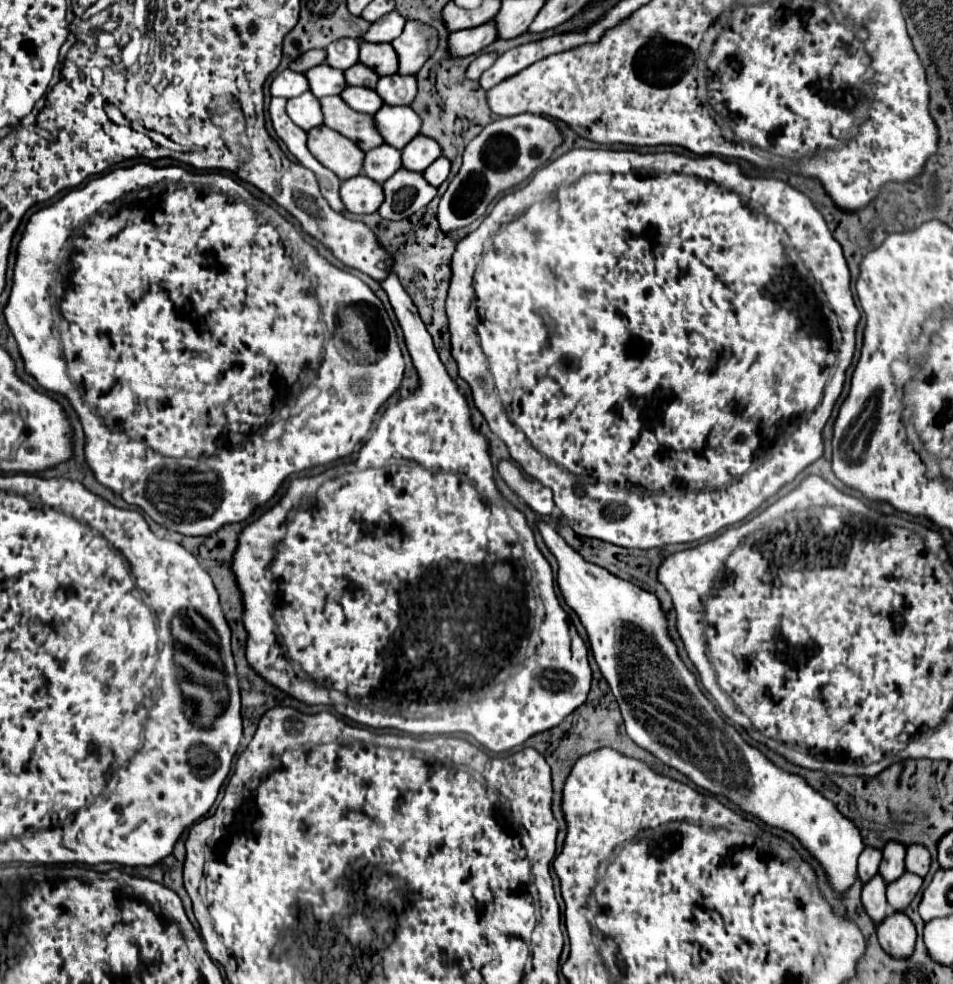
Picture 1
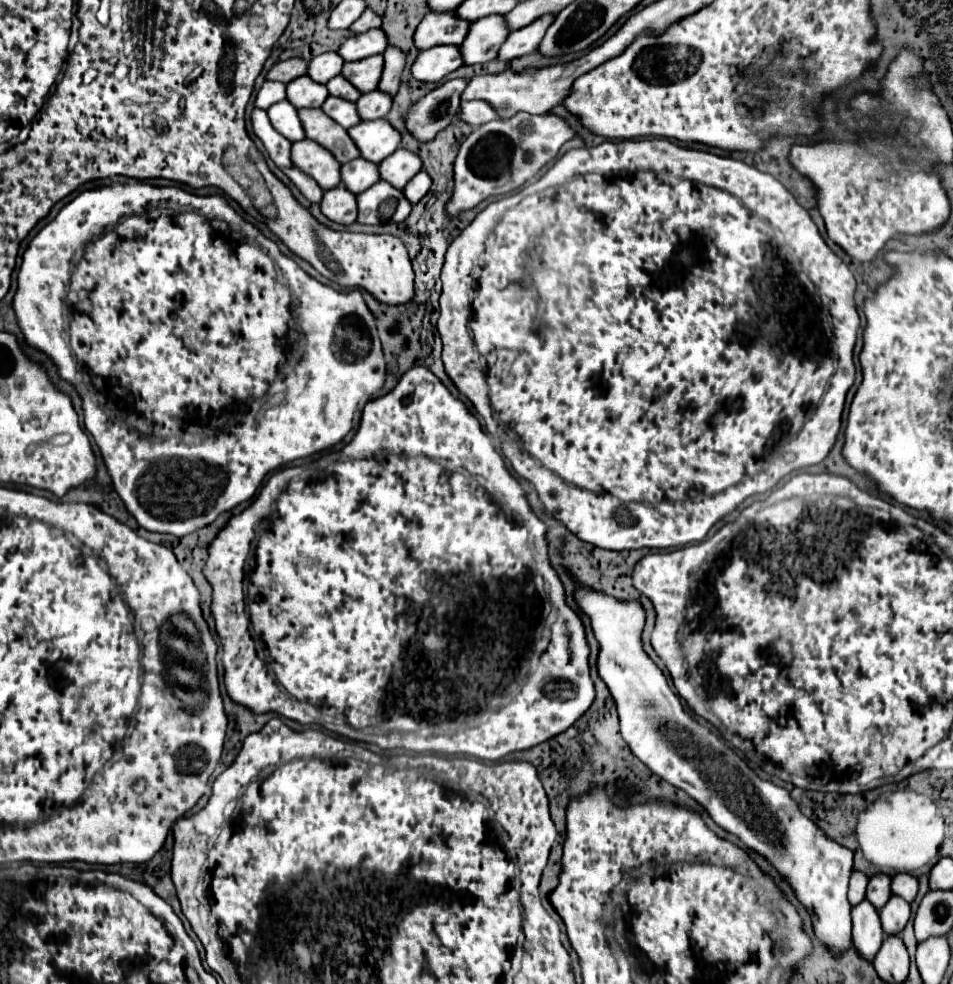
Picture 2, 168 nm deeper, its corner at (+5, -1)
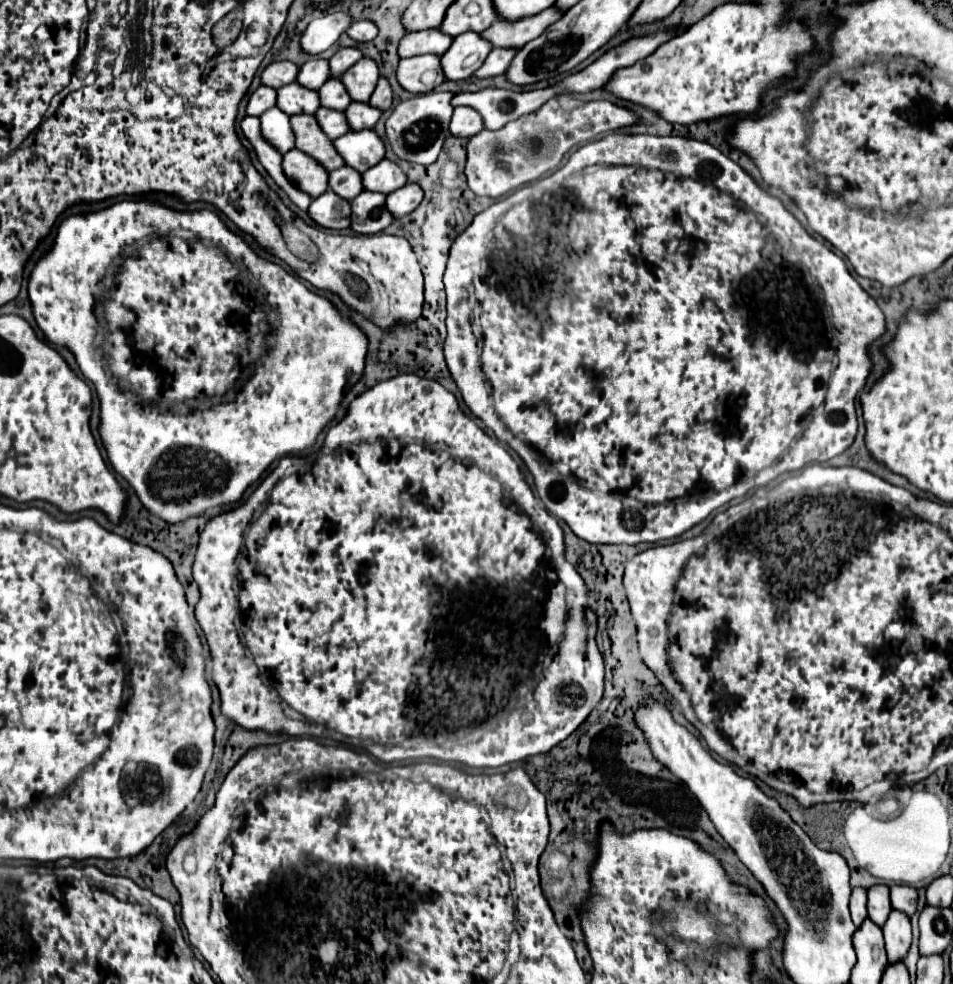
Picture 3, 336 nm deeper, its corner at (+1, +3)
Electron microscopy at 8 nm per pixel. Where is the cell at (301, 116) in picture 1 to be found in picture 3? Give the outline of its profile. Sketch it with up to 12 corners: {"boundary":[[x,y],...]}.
{"boundary":[[282,110],[260,116],[262,138],[280,154],[294,148],[290,118]]}

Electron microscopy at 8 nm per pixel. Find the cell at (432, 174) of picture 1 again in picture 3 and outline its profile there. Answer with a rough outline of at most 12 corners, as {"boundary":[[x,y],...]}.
{"boundary":[[406,184],[386,196],[394,220],[420,204],[420,186]]}

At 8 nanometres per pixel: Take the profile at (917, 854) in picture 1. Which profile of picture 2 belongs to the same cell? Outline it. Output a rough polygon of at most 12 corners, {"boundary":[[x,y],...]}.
{"boundary":[[912,874],[892,878],[892,894],[912,902],[918,892],[918,878]]}

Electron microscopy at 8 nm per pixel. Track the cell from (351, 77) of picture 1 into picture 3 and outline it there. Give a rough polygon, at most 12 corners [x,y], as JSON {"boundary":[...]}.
{"boundary":[[340,80],[318,90],[320,106],[344,112],[352,102]]}

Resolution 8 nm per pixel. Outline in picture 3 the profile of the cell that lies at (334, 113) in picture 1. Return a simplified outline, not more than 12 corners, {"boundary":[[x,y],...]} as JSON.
{"boundary":[[290,118],[296,150],[312,156],[328,172],[344,160],[324,138],[316,118]]}

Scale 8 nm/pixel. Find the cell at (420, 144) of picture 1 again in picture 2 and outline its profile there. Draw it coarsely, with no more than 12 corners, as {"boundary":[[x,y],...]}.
{"boundary":[[398,148],[380,162],[380,178],[404,188],[422,170],[416,152]]}

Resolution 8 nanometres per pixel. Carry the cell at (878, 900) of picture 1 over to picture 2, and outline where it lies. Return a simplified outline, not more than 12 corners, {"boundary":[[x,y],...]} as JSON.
{"boundary":[[864,898],[852,908],[852,942],[874,960],[884,932]]}

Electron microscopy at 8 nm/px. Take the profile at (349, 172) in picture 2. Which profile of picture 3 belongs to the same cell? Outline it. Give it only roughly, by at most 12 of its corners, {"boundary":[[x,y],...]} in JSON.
{"boundary":[[350,166],[328,174],[328,188],[350,202],[362,192]]}

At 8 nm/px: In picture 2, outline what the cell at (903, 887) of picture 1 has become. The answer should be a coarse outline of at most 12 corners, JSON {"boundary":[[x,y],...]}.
{"boundary":[[898,894],[880,908],[886,936],[900,934],[910,904]]}

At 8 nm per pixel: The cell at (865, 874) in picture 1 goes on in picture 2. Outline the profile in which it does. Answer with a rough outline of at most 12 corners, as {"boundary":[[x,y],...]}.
{"boundary":[[860,870],[850,876],[848,900],[852,906],[862,902],[868,876]]}

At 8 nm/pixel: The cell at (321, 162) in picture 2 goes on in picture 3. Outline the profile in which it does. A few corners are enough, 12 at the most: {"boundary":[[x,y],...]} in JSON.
{"boundary":[[296,148],[282,170],[310,198],[328,190],[328,172]]}

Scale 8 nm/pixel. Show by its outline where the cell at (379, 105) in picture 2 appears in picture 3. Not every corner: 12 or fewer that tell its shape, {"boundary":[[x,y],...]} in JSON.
{"boundary":[[352,102],[346,114],[350,130],[374,128],[382,112]]}

